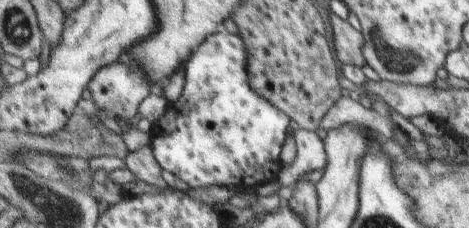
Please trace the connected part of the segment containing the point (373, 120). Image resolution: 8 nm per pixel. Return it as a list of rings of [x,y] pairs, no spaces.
[[[350,95],[342,96],[339,102],[335,102],[319,123],[321,123],[320,128],[327,130],[337,128],[345,123],[357,123],[380,133],[386,139],[393,138],[395,135],[395,124],[391,119],[372,108],[363,106],[358,98],[353,100]]]

